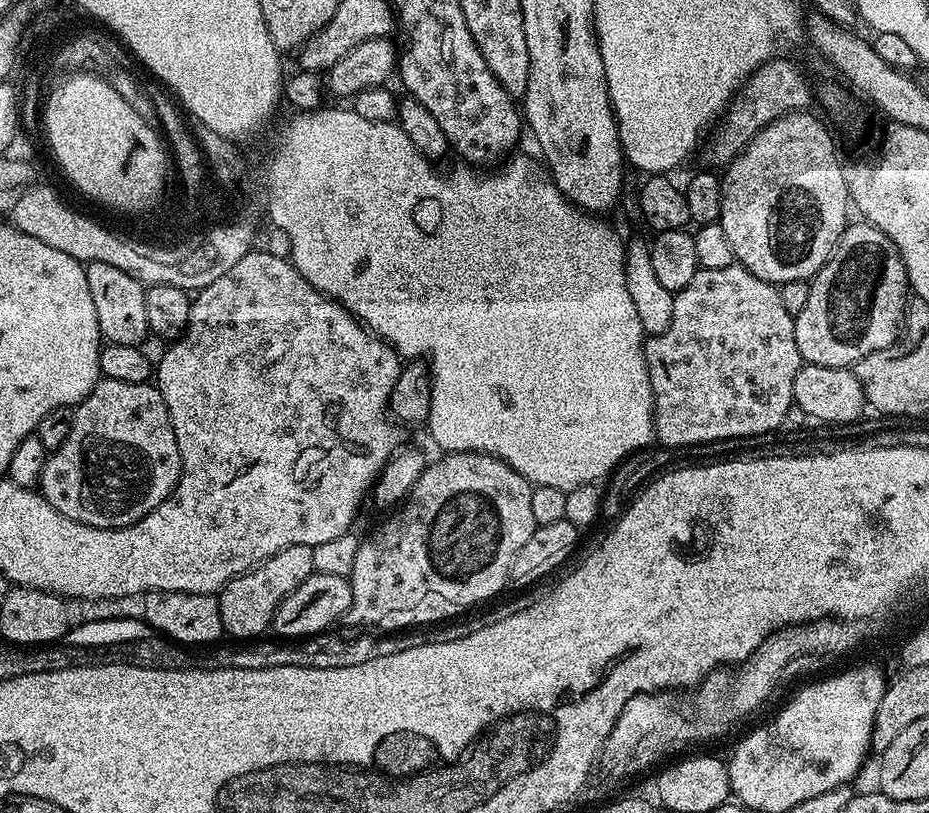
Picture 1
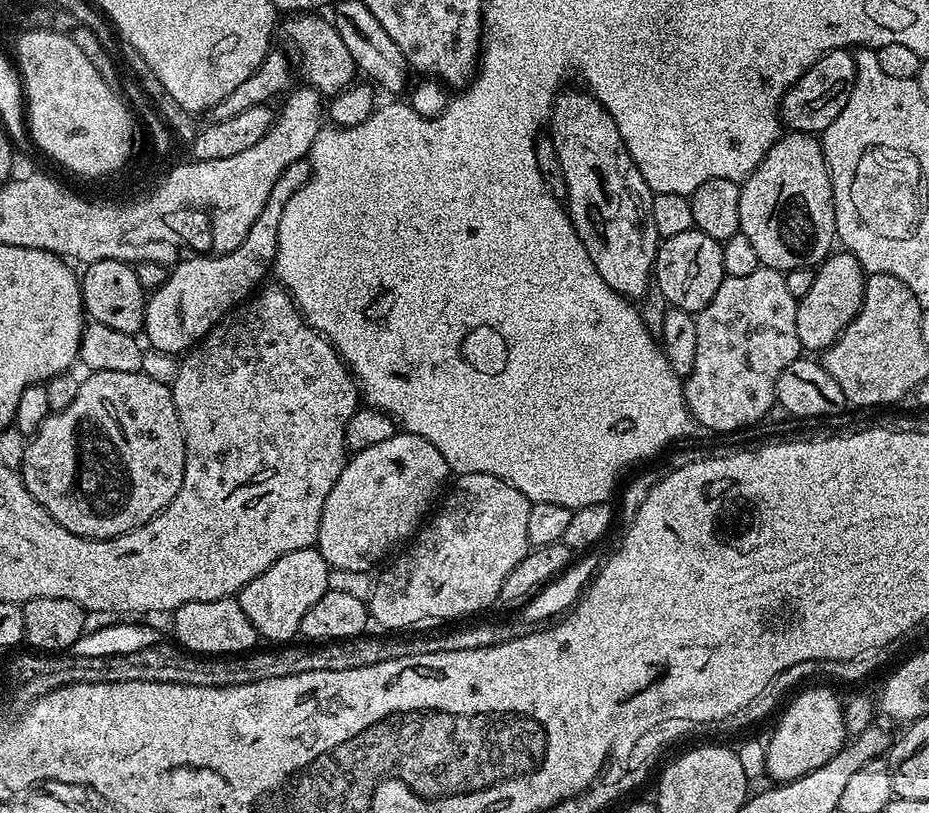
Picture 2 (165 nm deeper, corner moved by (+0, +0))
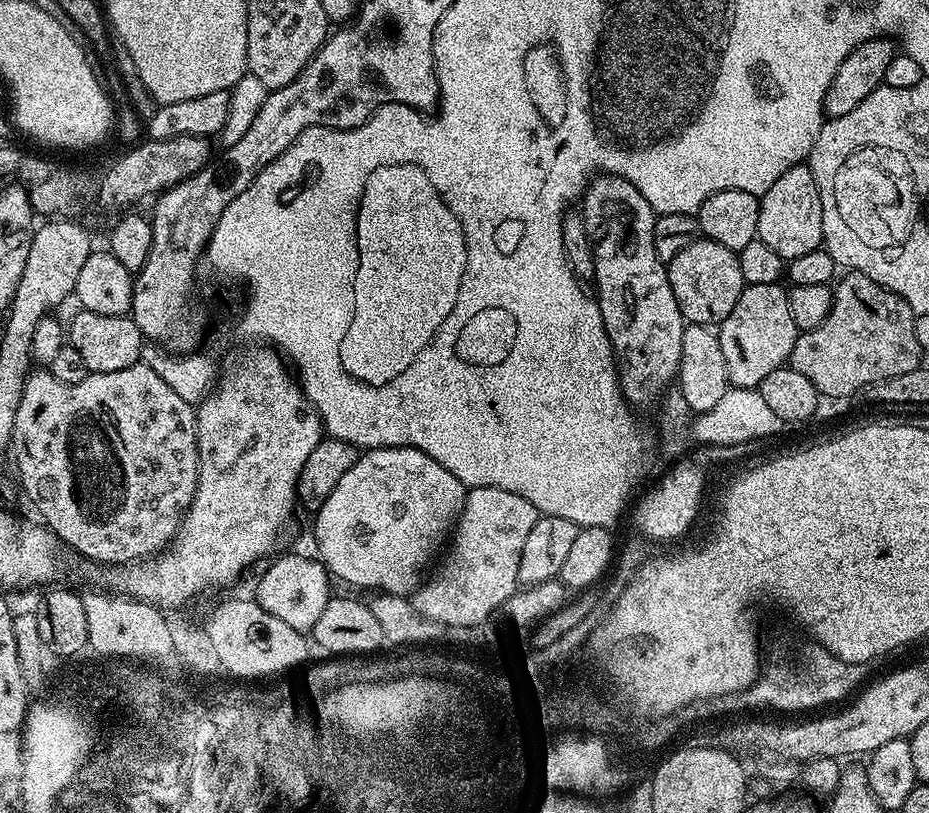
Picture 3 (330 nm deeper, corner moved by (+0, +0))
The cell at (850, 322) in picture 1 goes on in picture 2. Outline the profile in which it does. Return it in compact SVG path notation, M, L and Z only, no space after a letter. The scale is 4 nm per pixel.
M836 250L816 268L814 286L796 305L798 314L798 338L805 353L820 354L831 346L846 330L846 326L858 314L864 297L866 273L852 253Z

